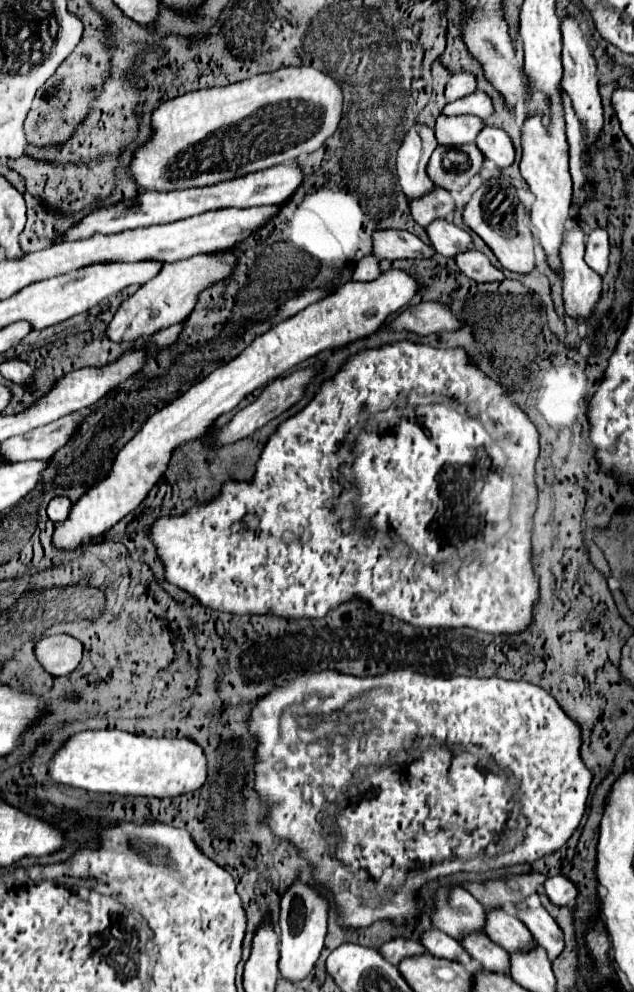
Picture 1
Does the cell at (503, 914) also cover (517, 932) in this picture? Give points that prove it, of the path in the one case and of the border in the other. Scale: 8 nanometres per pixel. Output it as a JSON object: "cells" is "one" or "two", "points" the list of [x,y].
{"cells":"one","points":[[513,921]]}

